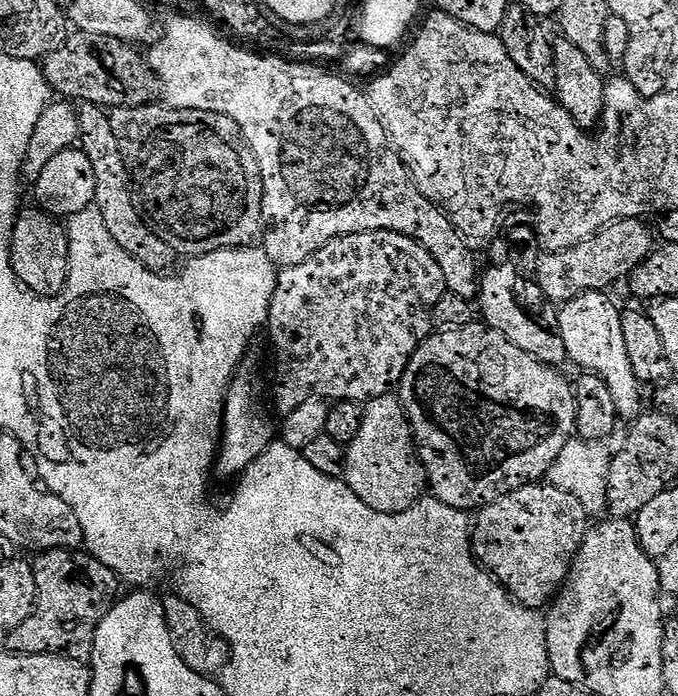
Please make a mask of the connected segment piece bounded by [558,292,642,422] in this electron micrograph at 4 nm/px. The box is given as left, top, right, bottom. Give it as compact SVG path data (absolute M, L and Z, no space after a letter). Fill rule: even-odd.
M583 292L559 309L558 331L562 342L566 342L568 360L576 363L580 370L600 376L609 387L614 398L616 415L621 421L635 421L641 415L640 379L634 374L630 354L626 350L626 338L622 338L621 309L616 309L607 300L604 292Z

